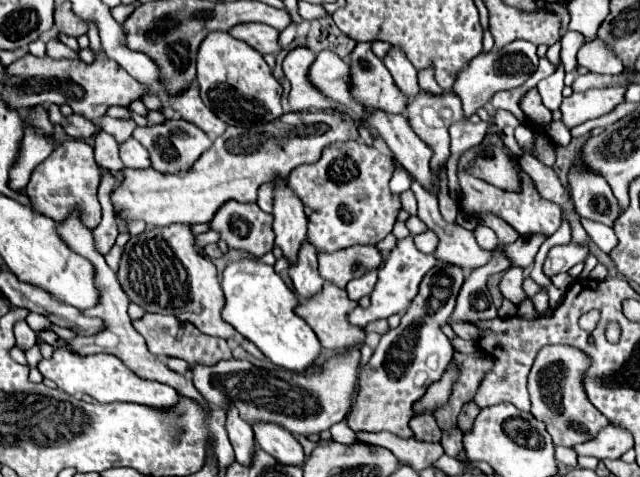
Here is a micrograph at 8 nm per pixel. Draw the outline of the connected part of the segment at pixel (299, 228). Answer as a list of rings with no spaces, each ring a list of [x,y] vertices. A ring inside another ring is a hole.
[[[282,180],[276,184],[274,194],[274,232],[276,244],[282,248],[288,264],[294,264],[298,258],[300,246],[306,242],[306,214],[302,202],[284,186]]]

